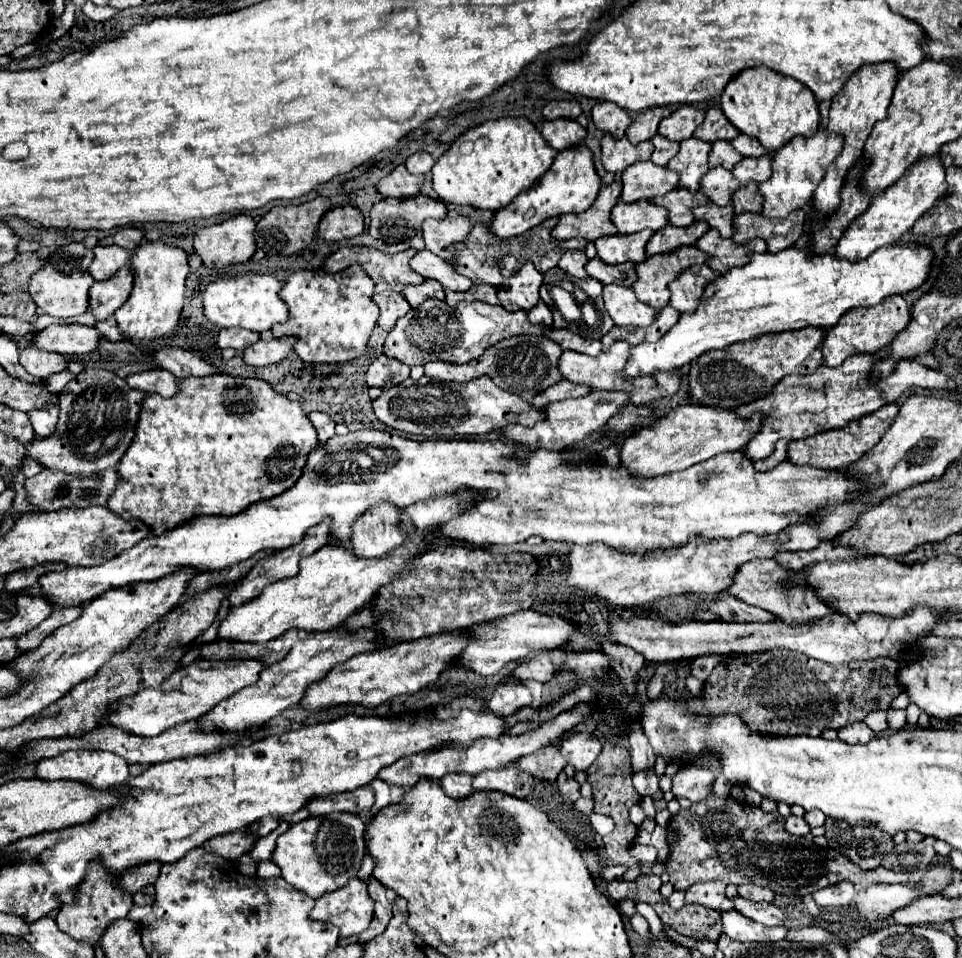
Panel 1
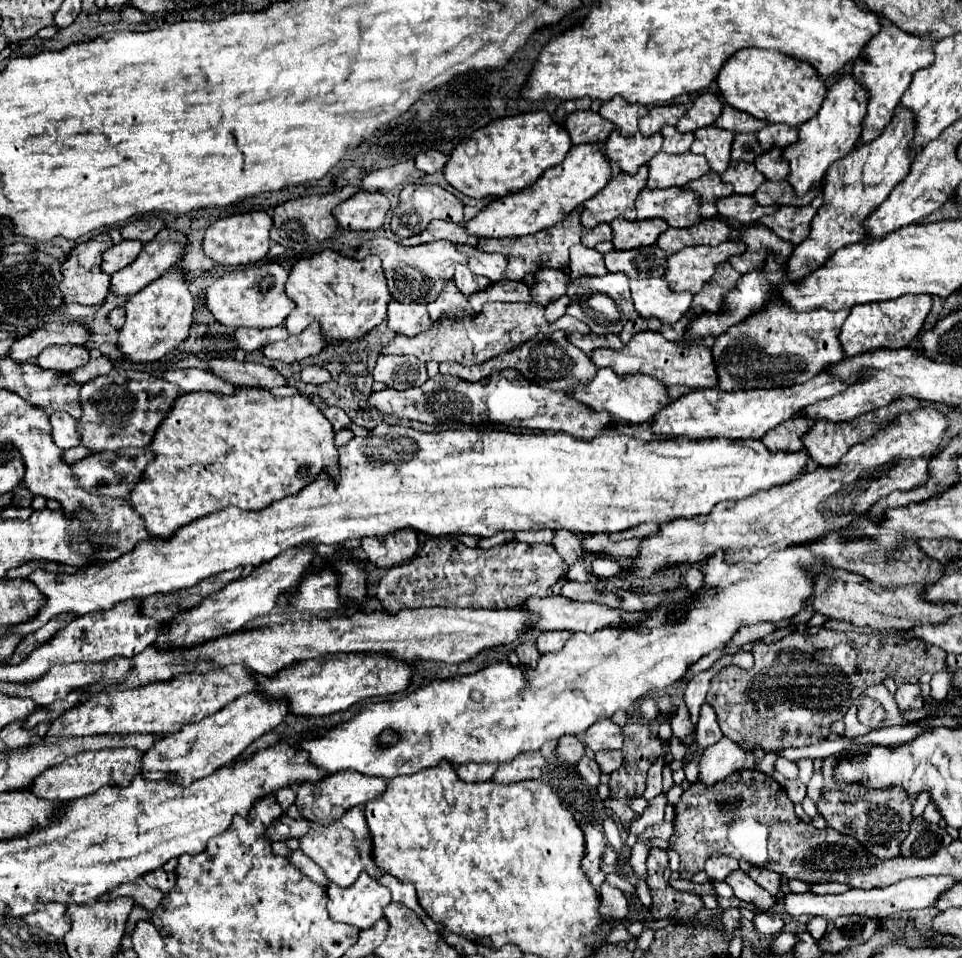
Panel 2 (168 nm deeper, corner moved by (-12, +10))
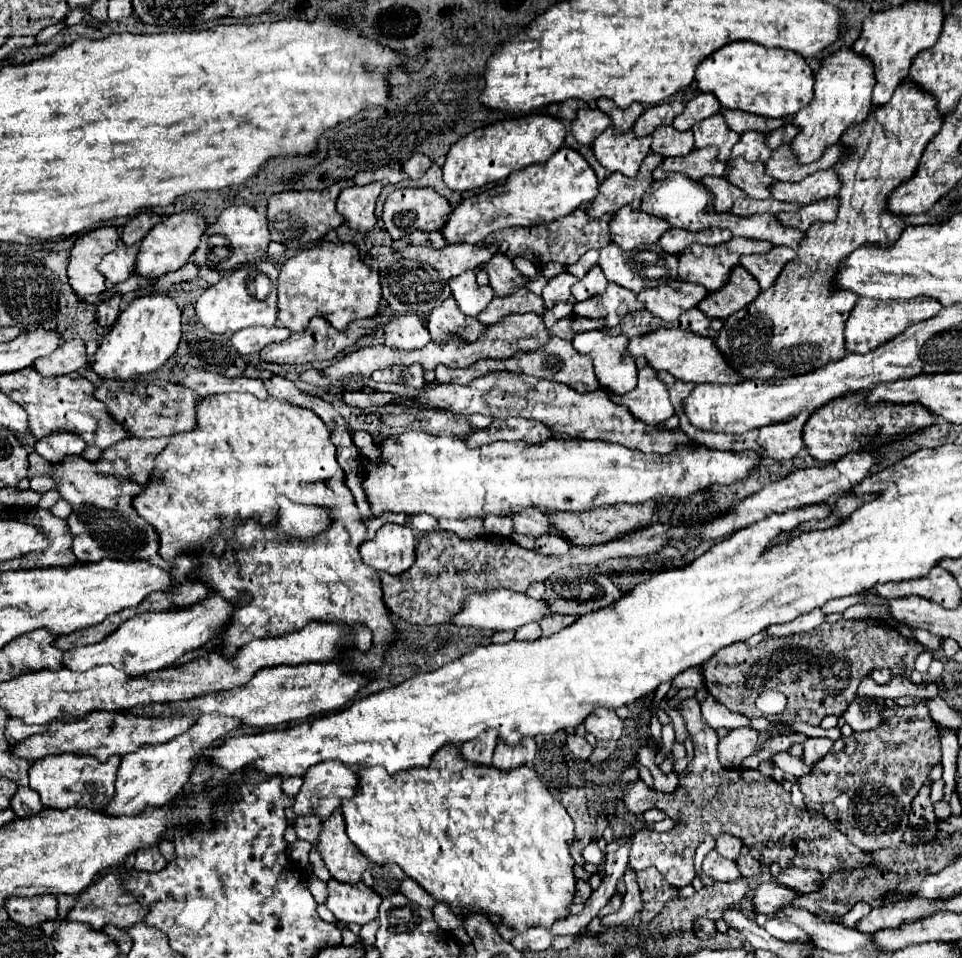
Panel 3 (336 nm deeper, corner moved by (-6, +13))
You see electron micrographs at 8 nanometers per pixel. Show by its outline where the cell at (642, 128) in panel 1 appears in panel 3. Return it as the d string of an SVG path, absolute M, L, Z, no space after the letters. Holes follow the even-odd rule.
M662 102L658 106L650 106L644 110L642 118L638 118L638 122L634 124L634 134L638 138L642 136L648 136L652 134L658 126L664 126L664 124L672 124L672 120L682 114L684 110L684 104L680 102Z

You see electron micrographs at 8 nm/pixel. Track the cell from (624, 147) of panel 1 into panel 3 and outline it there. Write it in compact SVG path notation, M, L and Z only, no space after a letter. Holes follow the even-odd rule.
M608 126L592 144L592 152L596 160L608 172L622 172L624 176L636 176L642 160L650 152L652 138L634 138L632 132L618 134L612 126Z

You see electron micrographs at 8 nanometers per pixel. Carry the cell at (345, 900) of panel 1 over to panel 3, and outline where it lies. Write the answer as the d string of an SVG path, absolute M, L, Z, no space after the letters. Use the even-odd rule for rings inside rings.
M338 880L328 882L328 910L336 916L336 920L346 924L368 924L378 918L378 906L382 898L364 882L344 884Z

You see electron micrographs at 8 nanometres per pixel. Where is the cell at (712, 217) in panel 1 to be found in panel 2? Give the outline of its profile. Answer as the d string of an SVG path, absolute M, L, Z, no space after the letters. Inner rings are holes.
M736 193L730 197L718 199L716 207L718 207L720 217L734 219L742 225L756 223L760 217L772 215L778 209L778 207L760 207L760 205L756 205L756 201L752 201L750 195L736 195Z

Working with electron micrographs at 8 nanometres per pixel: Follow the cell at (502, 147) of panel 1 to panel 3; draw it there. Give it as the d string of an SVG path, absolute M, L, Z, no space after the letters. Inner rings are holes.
M541 112L509 117L508 120L502 120L502 124L496 122L492 126L478 128L468 136L460 138L456 144L452 144L446 156L446 164L442 168L444 184L450 190L464 192L506 180L514 170L546 162L554 152L562 148L564 136L564 124L558 118Z

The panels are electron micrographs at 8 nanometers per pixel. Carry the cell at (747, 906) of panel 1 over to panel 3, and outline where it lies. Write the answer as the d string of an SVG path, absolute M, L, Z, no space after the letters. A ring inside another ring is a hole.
M716 850L706 854L706 858L702 862L702 870L718 882L736 882L740 878L738 868L734 866L734 860L720 856Z

